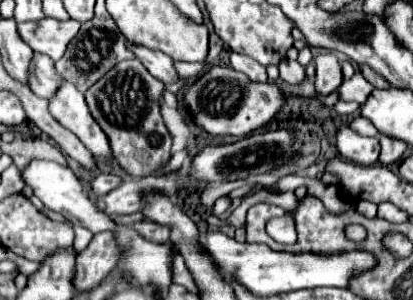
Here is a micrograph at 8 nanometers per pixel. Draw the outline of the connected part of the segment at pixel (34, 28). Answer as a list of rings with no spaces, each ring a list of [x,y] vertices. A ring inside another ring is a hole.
[[[43,17],[41,21],[19,23],[17,27],[19,27],[21,37],[31,45],[33,51],[45,53],[53,61],[61,59],[69,41],[79,31],[79,23],[73,19],[57,21],[57,19],[49,19],[49,17]]]

